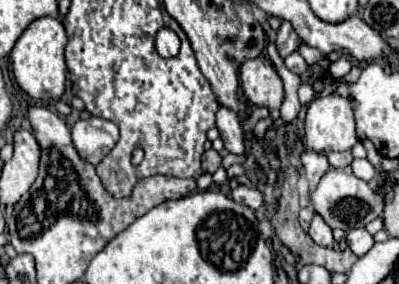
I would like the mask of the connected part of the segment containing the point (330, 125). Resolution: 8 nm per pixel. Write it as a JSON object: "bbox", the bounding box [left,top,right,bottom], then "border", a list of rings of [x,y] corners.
{"bbox":[305,95,359,153],"border":[[[327,95],[309,103],[305,117],[305,149],[315,153],[347,151],[355,143],[359,143],[359,137],[347,99]]]}

